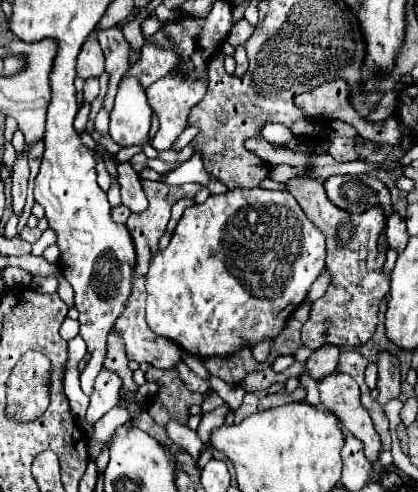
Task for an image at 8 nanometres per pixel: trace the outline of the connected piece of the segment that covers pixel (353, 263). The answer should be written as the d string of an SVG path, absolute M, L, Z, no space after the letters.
M291 178L285 188L303 208L305 216L327 238L327 268L333 274L325 296L313 302L311 316L301 328L303 346L315 350L325 344L333 346L361 346L365 344L377 326L377 310L381 298L389 290L389 280L383 274L385 250L379 250L379 236L385 234L387 216L381 206L371 206L363 214L349 214L337 208L325 194L321 180Z

